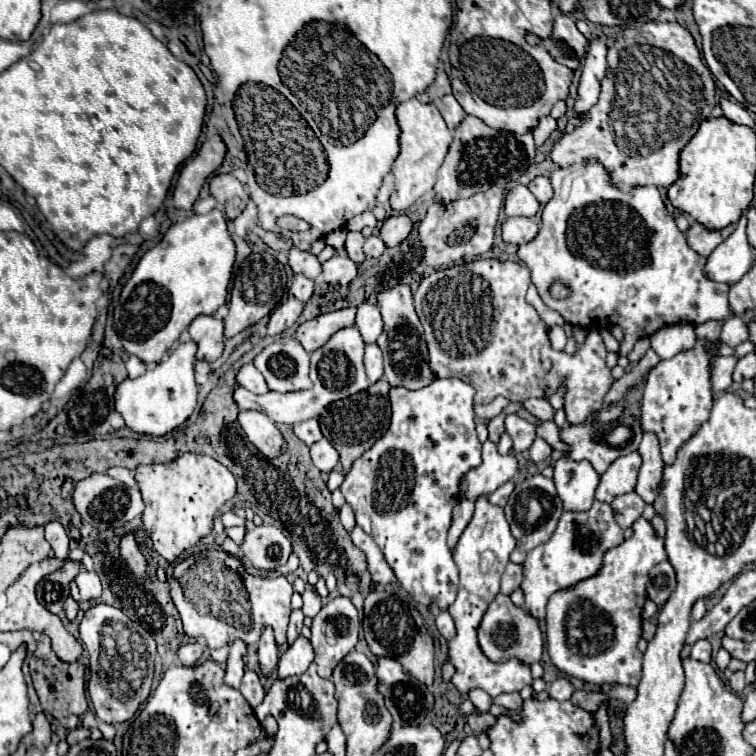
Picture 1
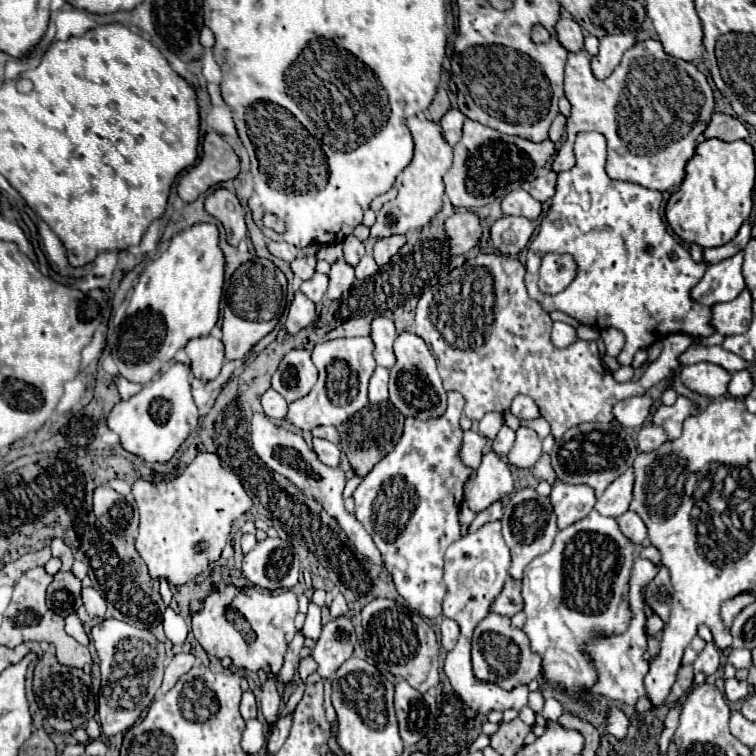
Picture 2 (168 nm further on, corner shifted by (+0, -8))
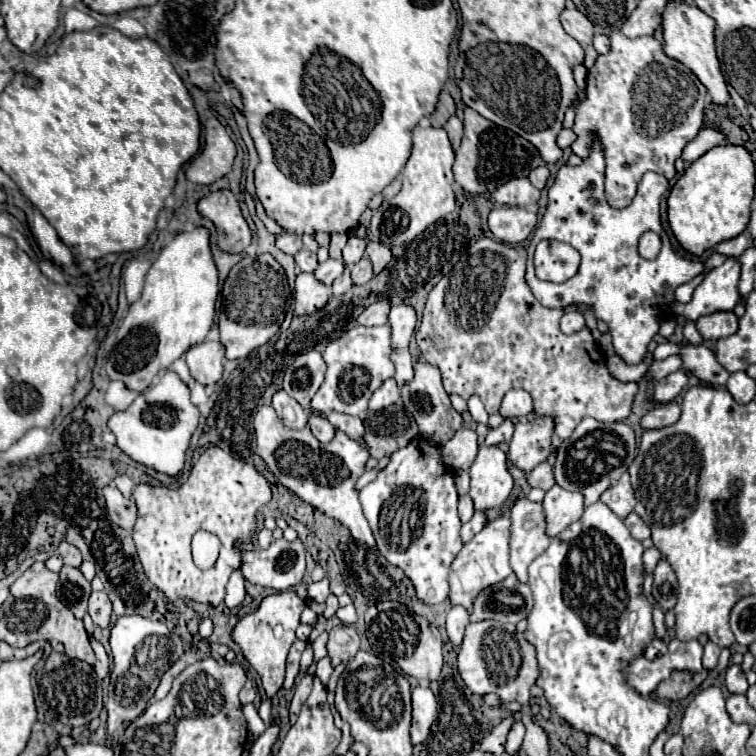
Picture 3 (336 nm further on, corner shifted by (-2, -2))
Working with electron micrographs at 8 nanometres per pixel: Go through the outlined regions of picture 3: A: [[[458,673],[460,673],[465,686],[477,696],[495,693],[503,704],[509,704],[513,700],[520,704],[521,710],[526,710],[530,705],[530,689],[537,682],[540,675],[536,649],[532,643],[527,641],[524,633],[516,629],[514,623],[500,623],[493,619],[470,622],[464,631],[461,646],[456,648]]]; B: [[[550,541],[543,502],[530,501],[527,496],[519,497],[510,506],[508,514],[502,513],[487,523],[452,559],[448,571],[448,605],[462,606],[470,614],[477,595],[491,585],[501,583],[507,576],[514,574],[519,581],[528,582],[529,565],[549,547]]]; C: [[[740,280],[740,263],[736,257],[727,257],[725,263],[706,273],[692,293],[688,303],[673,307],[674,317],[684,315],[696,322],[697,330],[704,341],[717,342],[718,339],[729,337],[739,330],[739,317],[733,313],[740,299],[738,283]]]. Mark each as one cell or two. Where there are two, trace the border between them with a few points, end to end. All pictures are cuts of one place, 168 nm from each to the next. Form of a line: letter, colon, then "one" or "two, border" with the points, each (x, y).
A: one
B: two, border (508, 513), (510, 520), (508, 538), (509, 564), (514, 573)
C: two, border (731, 311), (715, 310), (701, 315), (695, 321)

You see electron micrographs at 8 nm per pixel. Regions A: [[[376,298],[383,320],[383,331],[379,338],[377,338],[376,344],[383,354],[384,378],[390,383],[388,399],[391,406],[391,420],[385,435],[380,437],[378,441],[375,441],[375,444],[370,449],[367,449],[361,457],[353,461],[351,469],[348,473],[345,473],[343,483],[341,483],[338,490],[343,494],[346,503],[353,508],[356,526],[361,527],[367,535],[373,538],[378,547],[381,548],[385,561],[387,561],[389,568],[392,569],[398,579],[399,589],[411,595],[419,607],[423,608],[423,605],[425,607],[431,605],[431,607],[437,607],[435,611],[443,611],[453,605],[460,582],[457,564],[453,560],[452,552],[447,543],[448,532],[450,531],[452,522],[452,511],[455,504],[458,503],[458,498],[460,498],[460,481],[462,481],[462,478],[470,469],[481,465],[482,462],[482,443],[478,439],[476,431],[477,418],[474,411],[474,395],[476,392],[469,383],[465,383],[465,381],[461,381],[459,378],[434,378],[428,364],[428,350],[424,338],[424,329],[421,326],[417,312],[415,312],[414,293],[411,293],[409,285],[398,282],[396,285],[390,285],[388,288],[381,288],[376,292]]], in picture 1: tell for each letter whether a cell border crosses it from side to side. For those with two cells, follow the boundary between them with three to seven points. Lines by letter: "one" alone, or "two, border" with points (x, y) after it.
A: two, border (433, 377), (430, 382), (420, 388), (407, 388), (399, 385), (390, 387)

